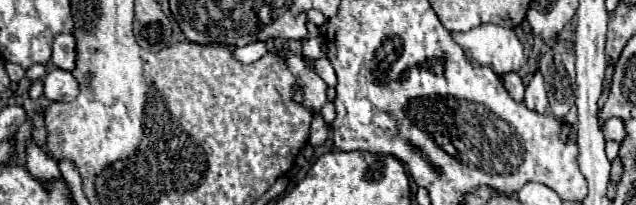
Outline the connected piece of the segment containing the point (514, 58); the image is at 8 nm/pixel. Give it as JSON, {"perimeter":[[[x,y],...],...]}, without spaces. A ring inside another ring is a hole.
{"perimeter":[[[484,24],[464,34],[452,32],[452,38],[464,48],[468,60],[480,66],[492,66],[498,76],[518,72],[526,62],[524,48],[514,30],[496,24]]]}

